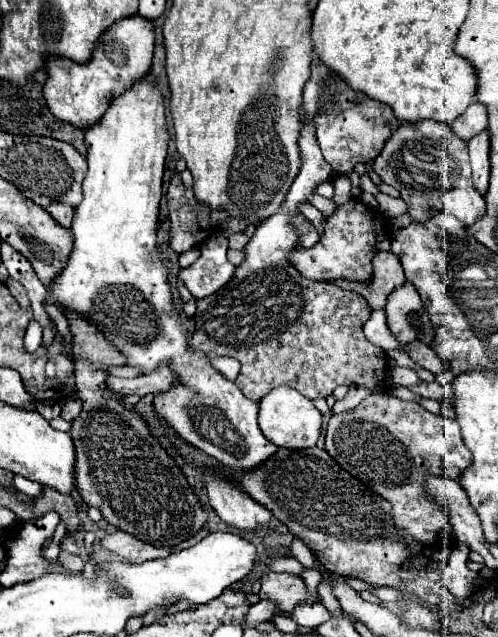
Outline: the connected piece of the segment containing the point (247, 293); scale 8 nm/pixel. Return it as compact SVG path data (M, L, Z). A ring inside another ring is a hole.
M306 120L304 124L298 136L302 166L286 200L276 214L256 228L244 248L246 260L236 268L232 282L216 294L198 300L196 330L190 344L208 358L238 358L242 364L238 388L254 402L280 384L292 386L312 400L330 396L336 386L364 386L372 392L388 394L394 386L388 384L386 354L362 334L362 322L370 316L366 300L334 284L310 282L288 260L300 246L300 234L290 222L290 212L300 214L300 206L310 204L316 186L336 176L318 150L314 122Z

